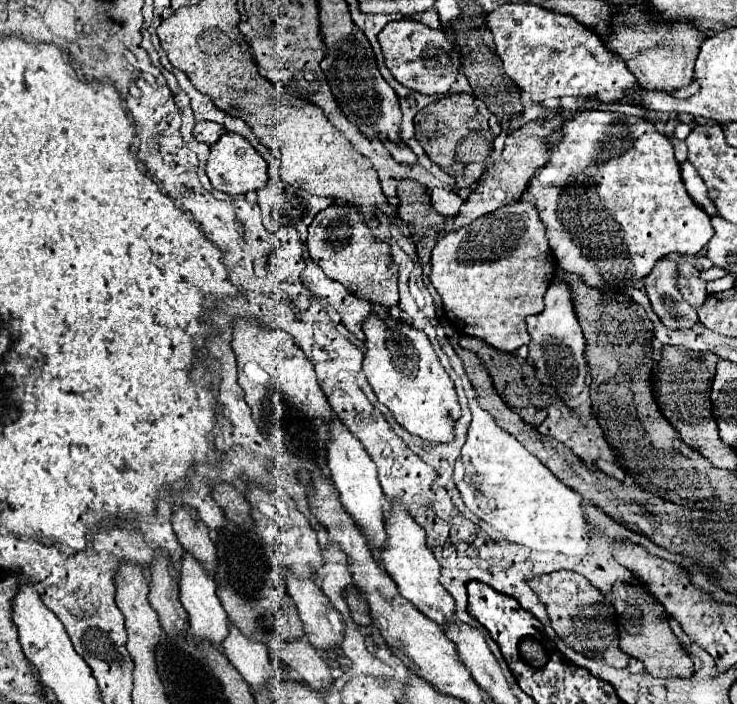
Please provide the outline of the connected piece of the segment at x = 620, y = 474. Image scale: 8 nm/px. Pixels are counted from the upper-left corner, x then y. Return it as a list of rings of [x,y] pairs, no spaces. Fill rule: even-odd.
[[[596,461],[596,467],[598,469],[602,469],[606,475],[610,475],[610,477],[616,477],[616,479],[624,479],[624,471],[616,465],[616,463],[606,463],[606,461]]]

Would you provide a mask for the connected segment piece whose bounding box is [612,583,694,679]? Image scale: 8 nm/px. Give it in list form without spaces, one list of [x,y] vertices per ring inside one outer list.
[[[616,583],[612,589],[614,607],[618,617],[620,631],[620,649],[644,663],[644,669],[652,677],[692,677],[694,665],[690,655],[682,649],[678,637],[672,633],[668,625],[668,617],[664,607],[656,603],[656,599],[636,583]]]

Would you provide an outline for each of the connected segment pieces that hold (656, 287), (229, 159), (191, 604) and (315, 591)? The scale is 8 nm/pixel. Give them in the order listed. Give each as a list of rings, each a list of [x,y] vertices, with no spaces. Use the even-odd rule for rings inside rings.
[[[662,259],[642,281],[648,299],[652,303],[652,309],[666,327],[692,329],[694,323],[698,323],[698,315],[696,309],[690,307],[678,293],[676,277],[678,277],[678,263],[672,259]]]
[[[224,133],[212,147],[206,163],[206,175],[216,191],[228,193],[228,195],[240,195],[248,191],[258,191],[266,185],[266,161],[260,157],[260,153],[242,137],[236,133]]]
[[[186,553],[186,557],[182,557],[180,561],[180,603],[188,613],[188,621],[190,621],[190,629],[196,641],[204,639],[210,641],[214,647],[220,647],[220,643],[224,641],[224,637],[228,635],[228,617],[226,611],[216,595],[216,583],[212,579],[210,573],[206,573],[200,565],[196,557],[190,557],[190,553]]]
[[[286,571],[284,577],[288,593],[298,607],[308,641],[320,651],[338,647],[344,633],[342,615],[330,605],[322,589],[312,579],[302,579],[290,571]]]

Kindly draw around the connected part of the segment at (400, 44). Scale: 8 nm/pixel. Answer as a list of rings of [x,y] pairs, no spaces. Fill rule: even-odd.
[[[414,19],[390,21],[380,31],[378,41],[382,45],[386,67],[392,71],[398,83],[414,91],[420,91],[424,95],[434,95],[434,93],[448,95],[450,93],[452,83],[456,81],[456,75],[460,69],[460,59],[458,59],[460,53],[456,45],[446,39],[446,33],[442,29],[432,29]]]

